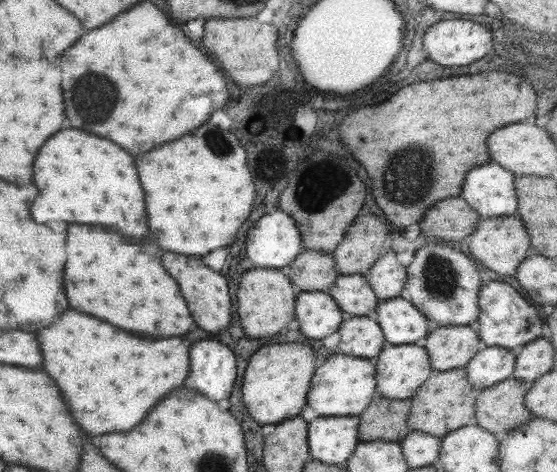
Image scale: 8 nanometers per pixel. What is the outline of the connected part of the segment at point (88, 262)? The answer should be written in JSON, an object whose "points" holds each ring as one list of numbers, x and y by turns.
{"points":[[70,224,64,238,64,252,66,262,62,286,74,288,64,290,70,308,100,318,122,328,124,332,148,336,150,340,178,336,192,324,176,282,162,268,162,250,150,240,144,244,134,244,132,240,116,232,106,232,100,226]]}

